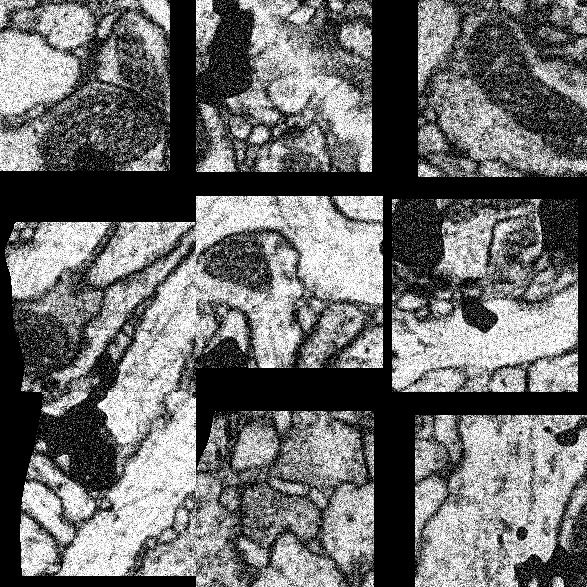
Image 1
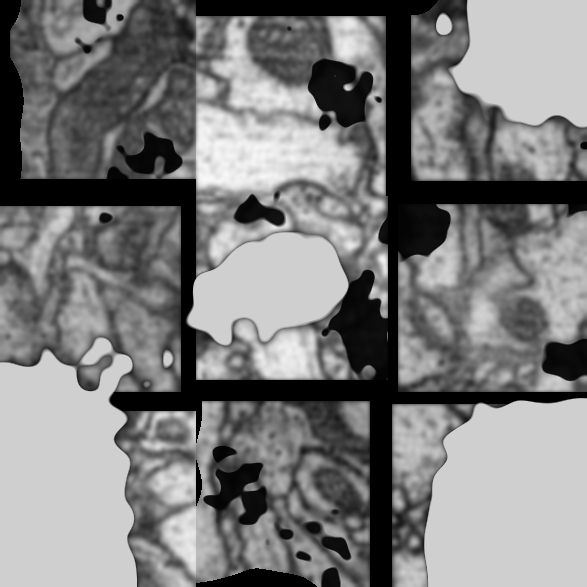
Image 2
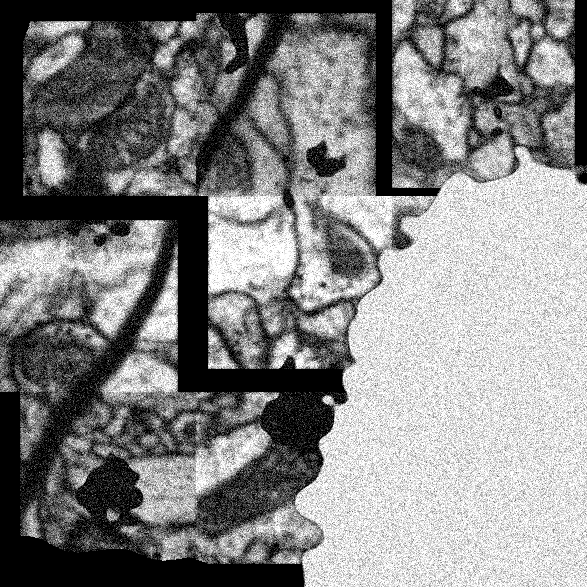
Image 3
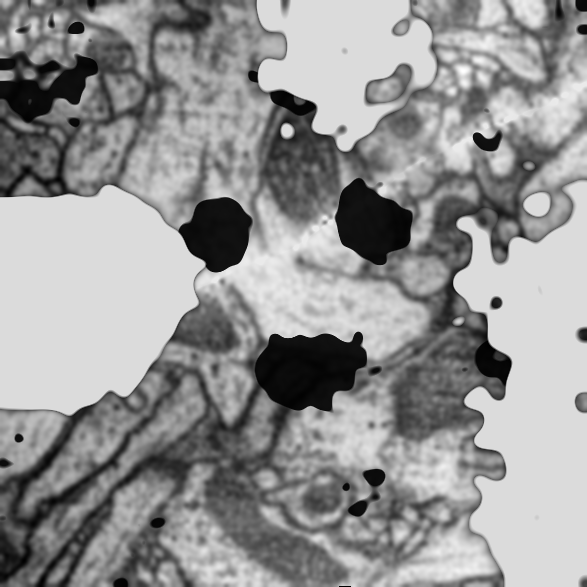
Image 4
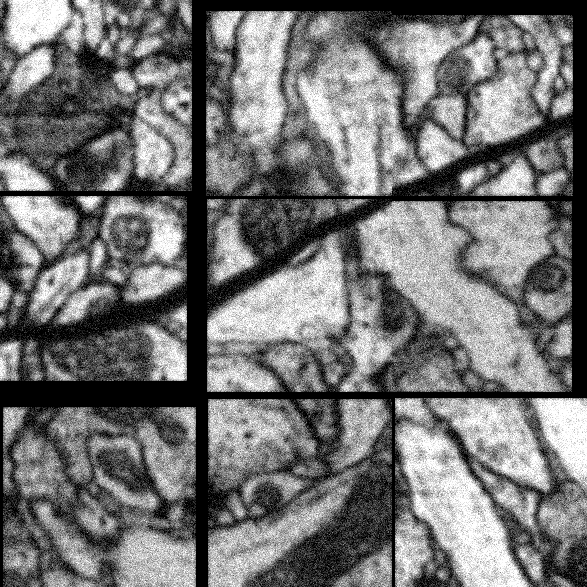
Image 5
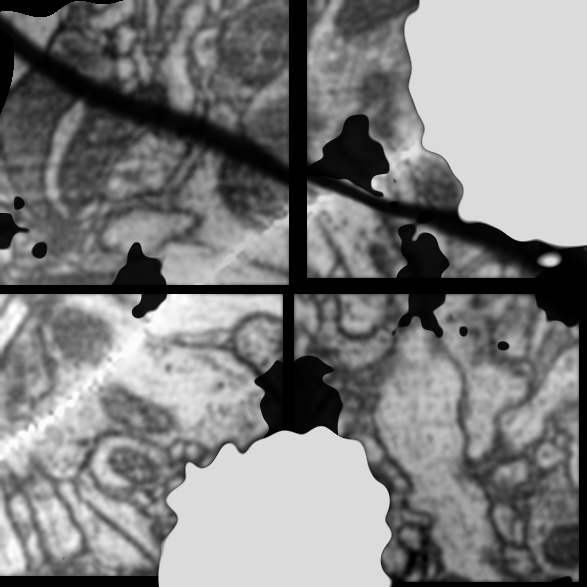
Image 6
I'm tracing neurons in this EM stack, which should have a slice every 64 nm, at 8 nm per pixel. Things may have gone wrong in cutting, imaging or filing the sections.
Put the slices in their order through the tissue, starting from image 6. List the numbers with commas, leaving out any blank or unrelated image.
6, 2, 3, 5, 1, 4

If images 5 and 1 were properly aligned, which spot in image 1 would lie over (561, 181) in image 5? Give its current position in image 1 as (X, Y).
(250, 551)

